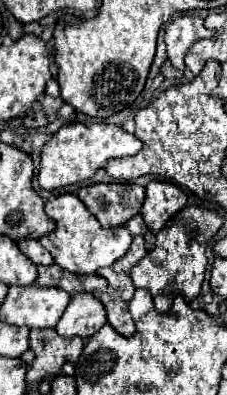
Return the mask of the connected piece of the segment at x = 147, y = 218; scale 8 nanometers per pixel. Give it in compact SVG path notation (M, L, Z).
M152 180L146 186L146 200L142 206L142 216L146 226L156 234L186 206L186 194L170 182Z

